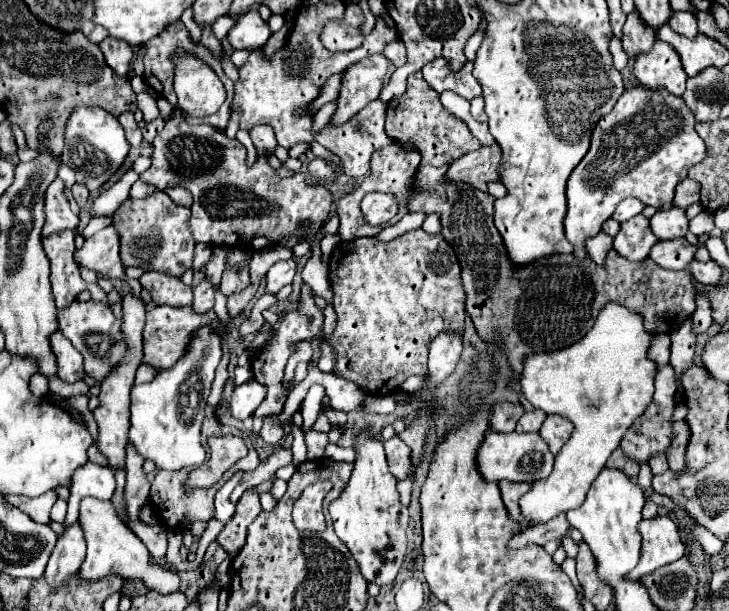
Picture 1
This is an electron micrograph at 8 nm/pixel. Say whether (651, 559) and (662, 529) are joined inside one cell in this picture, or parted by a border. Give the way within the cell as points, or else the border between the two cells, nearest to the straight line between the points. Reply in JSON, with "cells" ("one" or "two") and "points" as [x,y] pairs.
{"cells":"one","points":[[658,545]]}

